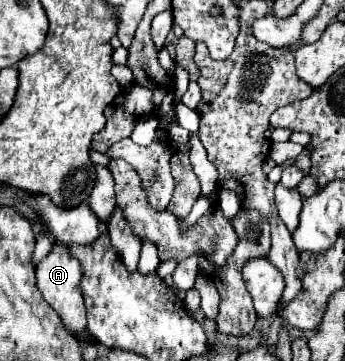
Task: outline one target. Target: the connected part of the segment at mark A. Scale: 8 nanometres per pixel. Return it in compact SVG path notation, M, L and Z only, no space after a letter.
M56 245L36 267L36 285L42 293L42 297L62 317L64 327L68 327L68 331L72 331L72 333L80 333L86 329L86 309L82 303L80 279L82 279L82 267L80 267L78 259L74 259L70 255L66 245Z

